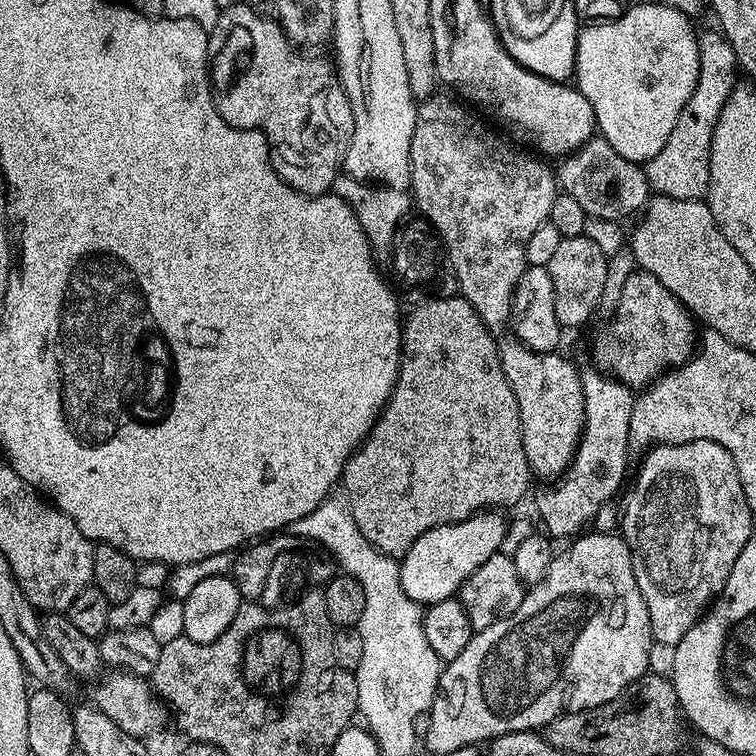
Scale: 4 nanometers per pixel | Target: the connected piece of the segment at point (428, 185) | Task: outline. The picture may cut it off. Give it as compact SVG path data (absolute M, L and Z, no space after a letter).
M433 94L419 101L416 110L414 138L410 142L410 194L394 187L355 179L345 172L336 176L330 190L354 210L372 248L373 259L378 262L391 257L394 238L406 218L410 197L413 196L420 207L419 215L434 229L443 251L444 248L448 251L448 260L452 263L452 272L460 287L457 288L459 295L472 303L488 331L496 334L503 324L505 327L509 323L516 283L522 278L528 264L526 244L534 230L549 219L558 193L558 180L553 169L551 172L539 155L509 142L495 127L487 128L478 117L467 112L468 108L463 103L455 104L450 97L440 95Z

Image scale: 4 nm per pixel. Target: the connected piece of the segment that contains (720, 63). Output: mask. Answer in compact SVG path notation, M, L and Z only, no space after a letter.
M713 30L701 31L699 43L701 68L694 92L686 106L682 107L665 146L642 164L649 189L658 196L683 200L704 200L707 197L710 182L710 146L714 138L714 126L718 126L722 106L726 106L726 98L730 98L732 89L738 83L736 77L738 65L730 42L725 40L719 31Z

